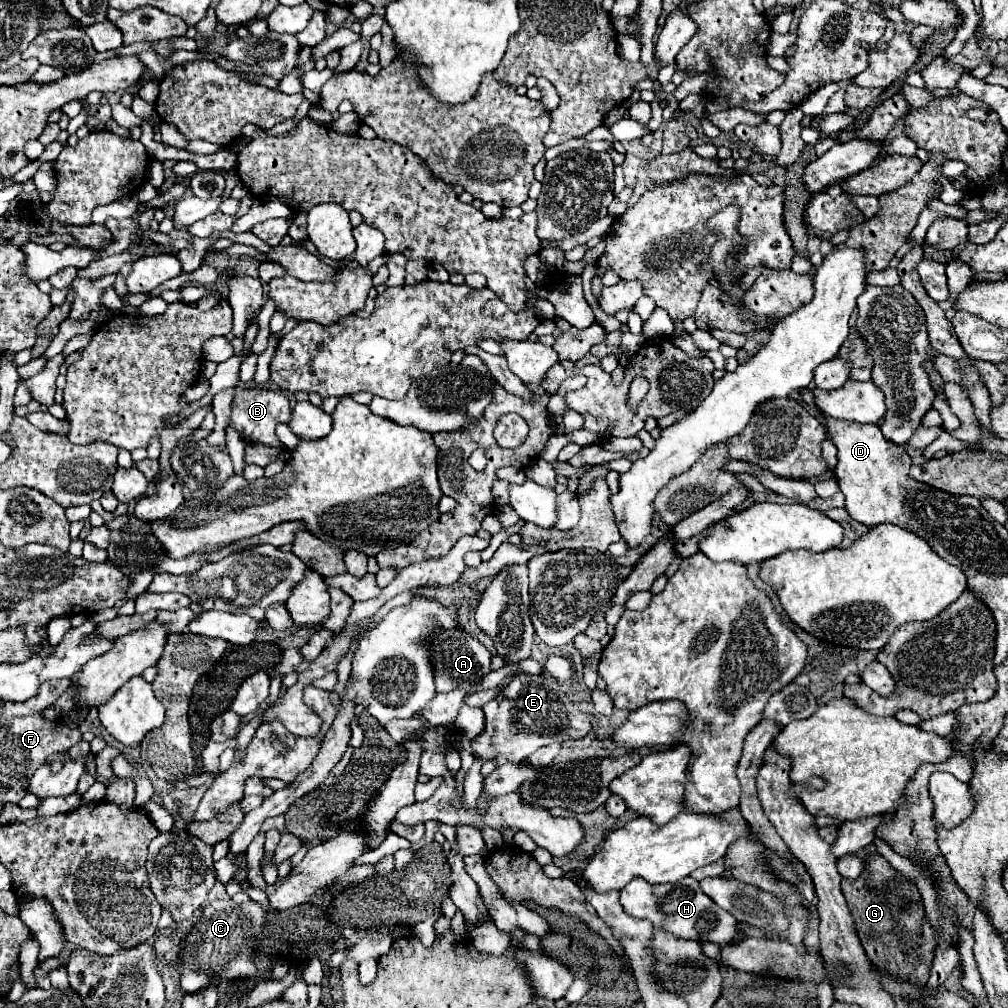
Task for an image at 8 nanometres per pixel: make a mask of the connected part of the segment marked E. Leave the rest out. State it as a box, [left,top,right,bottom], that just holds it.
[472,675,592,763]

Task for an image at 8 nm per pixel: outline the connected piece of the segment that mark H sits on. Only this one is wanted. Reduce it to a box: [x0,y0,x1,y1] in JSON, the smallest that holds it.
[620,877,738,945]

